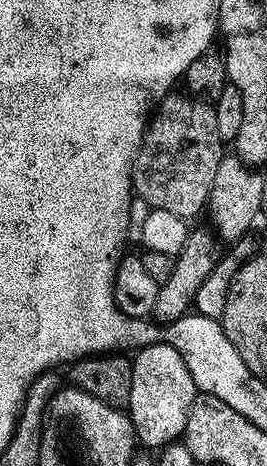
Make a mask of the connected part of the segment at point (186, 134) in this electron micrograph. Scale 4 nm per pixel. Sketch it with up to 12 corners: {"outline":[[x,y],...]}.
{"outline":[[207,98],[159,100],[132,186],[192,221],[226,143]]}

